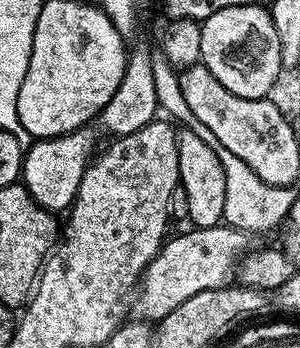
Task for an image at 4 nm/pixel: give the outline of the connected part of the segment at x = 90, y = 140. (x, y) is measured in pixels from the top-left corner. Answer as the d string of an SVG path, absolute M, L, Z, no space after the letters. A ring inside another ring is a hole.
M84 126L75 132L67 133L65 136L54 136L48 140L35 140L26 149L21 183L46 212L59 214L61 211L60 213L62 213L64 210L70 209L71 203L75 201L75 195L81 186L81 178L96 151L93 129L94 127Z

